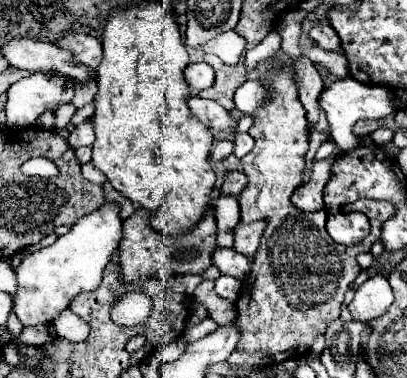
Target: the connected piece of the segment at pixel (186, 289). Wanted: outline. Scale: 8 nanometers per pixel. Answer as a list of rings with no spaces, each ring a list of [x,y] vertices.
[[[174,276],[174,278],[168,278],[168,288],[174,290],[174,292],[182,292],[182,294],[188,294],[192,296],[192,292],[196,290],[196,286],[200,284],[200,276]]]

